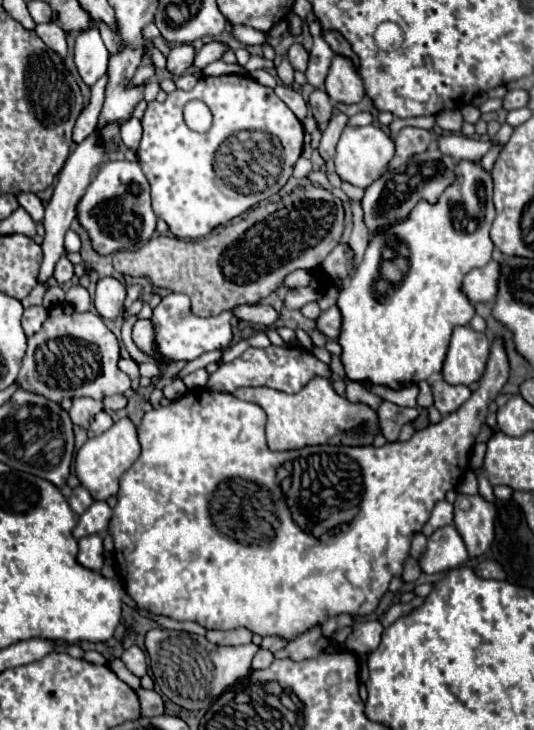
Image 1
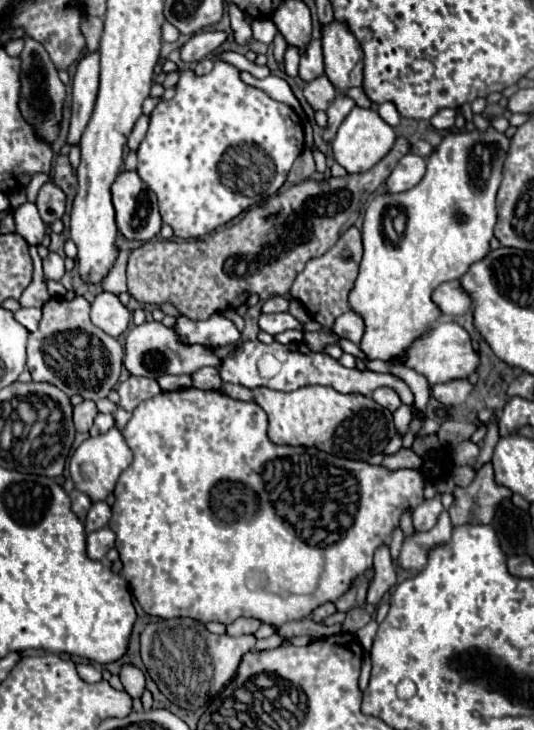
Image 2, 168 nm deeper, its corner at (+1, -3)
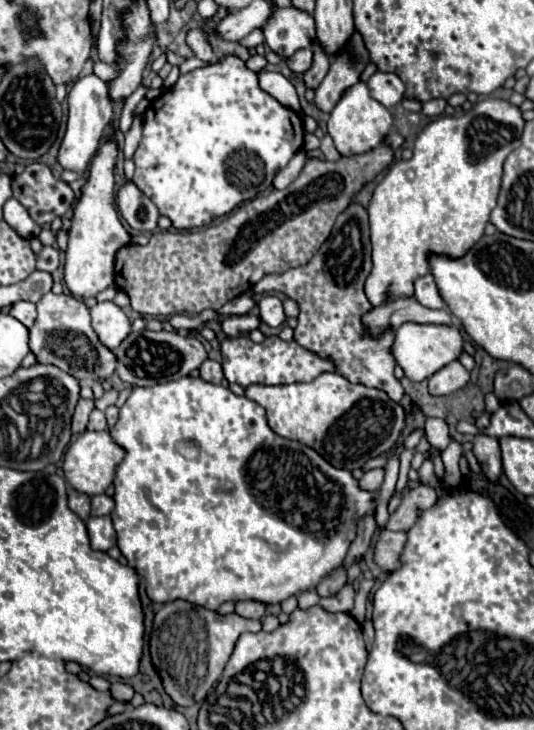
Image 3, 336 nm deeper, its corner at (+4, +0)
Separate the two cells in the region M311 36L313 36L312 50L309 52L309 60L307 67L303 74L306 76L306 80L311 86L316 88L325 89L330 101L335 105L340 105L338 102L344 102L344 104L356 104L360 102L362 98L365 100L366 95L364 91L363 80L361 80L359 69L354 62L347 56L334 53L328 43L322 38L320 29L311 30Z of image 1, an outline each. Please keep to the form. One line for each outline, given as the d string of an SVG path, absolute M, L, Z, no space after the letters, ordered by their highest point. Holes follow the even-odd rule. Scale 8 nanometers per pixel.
M312 29L311 36L314 39L314 47L309 52L309 60L303 74L305 74L307 82L314 89L323 89L326 75L328 74L335 53L324 38L322 38L320 29L316 31Z
M337 53L332 59L323 89L335 105L340 105L338 102L356 104L366 98L358 66L347 56Z

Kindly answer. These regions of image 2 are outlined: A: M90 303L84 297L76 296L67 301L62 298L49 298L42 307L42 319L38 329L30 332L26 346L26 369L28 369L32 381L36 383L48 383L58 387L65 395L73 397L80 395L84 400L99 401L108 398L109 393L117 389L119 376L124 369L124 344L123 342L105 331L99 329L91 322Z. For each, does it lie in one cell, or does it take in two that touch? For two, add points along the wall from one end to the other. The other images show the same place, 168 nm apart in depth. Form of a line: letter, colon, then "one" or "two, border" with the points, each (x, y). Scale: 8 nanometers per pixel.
A: one

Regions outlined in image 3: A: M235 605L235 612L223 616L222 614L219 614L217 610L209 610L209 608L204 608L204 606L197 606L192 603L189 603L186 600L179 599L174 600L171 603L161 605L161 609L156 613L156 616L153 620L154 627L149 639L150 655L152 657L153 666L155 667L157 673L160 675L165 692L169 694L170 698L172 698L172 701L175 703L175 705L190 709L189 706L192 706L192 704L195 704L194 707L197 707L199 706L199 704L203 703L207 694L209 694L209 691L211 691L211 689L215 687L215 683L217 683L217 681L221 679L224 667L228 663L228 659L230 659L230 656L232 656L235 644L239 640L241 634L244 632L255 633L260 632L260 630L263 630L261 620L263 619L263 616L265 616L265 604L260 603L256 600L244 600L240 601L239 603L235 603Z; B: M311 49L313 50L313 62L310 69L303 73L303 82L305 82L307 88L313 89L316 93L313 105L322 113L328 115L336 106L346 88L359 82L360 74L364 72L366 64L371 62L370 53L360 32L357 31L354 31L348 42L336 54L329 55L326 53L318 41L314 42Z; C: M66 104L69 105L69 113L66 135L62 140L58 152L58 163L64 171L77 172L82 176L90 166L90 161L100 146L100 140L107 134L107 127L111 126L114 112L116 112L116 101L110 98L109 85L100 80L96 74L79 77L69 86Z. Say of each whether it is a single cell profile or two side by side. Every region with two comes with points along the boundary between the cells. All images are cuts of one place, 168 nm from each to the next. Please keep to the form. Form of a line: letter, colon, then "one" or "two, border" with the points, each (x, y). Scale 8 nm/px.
A: two, border (235, 610), (237, 614), (245, 618), (260, 620)
B: two, border (331, 55), (327, 72), (315, 90)
C: one

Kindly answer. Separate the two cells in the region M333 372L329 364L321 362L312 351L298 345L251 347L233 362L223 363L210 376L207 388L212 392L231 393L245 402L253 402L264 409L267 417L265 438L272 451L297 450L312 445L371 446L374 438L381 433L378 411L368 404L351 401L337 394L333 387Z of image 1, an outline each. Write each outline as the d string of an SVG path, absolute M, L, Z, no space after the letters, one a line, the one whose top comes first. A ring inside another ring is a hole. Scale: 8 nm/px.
M298 345L267 346L267 348L251 347L233 362L223 363L210 376L207 388L212 392L232 393L241 387L267 387L287 394L300 392L310 380L316 377L332 381L333 372L329 364L321 362L312 351Z
M313 378L300 392L293 394L267 387L241 387L231 394L264 409L267 417L265 438L272 451L297 450L318 444L367 447L381 433L378 411L366 403L337 394L332 381L325 378Z

